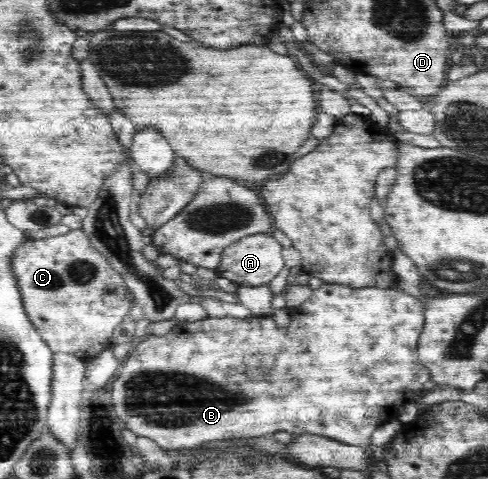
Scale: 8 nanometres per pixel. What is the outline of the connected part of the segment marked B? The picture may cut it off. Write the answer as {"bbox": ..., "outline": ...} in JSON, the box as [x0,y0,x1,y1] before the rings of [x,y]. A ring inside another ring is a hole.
{"bbox":[111,283,430,451],"outline":[[[322,283],[322,285],[315,289],[310,296],[310,299],[307,299],[302,305],[299,305],[298,308],[291,310],[292,312],[292,320],[290,321],[288,327],[286,328],[278,328],[274,322],[274,318],[271,317],[256,317],[251,316],[248,318],[238,319],[236,317],[224,317],[222,319],[215,319],[214,317],[207,317],[205,319],[200,320],[199,322],[179,322],[177,326],[174,326],[173,330],[169,331],[165,335],[162,336],[154,336],[147,335],[142,338],[142,341],[136,346],[136,348],[132,349],[133,354],[129,354],[128,357],[123,363],[122,371],[120,371],[120,375],[113,382],[113,387],[111,390],[111,404],[114,406],[115,413],[118,415],[124,423],[126,423],[126,428],[130,429],[134,435],[140,437],[148,437],[148,439],[152,439],[155,441],[162,449],[176,449],[180,451],[186,451],[190,448],[196,448],[200,446],[202,443],[207,443],[209,441],[216,440],[239,440],[241,438],[249,438],[249,437],[262,437],[262,436],[271,436],[275,431],[287,431],[290,434],[312,434],[327,437],[328,439],[333,439],[346,445],[358,446],[358,447],[370,447],[370,437],[372,437],[372,432],[376,427],[380,427],[383,423],[390,421],[392,418],[396,418],[399,413],[403,411],[403,406],[407,403],[416,404],[418,399],[420,399],[425,390],[423,389],[424,383],[430,380],[430,372],[427,367],[424,367],[420,361],[418,361],[418,357],[416,357],[416,343],[418,343],[418,339],[420,337],[420,333],[422,333],[422,329],[425,325],[425,307],[424,302],[422,300],[418,300],[418,298],[400,290],[399,288],[381,288],[381,287],[361,287],[361,288],[352,288],[347,285],[340,285],[338,283]]]}

